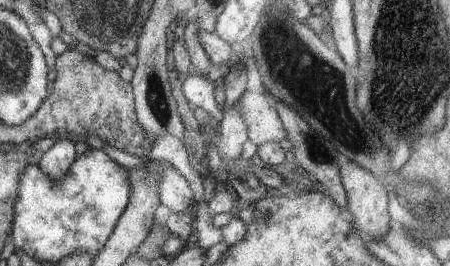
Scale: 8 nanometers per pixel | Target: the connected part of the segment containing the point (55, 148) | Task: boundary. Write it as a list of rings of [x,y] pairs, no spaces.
[[[59,138],[41,156],[38,164],[52,179],[63,180],[76,158],[76,139]]]

